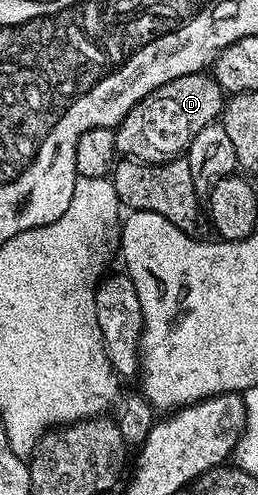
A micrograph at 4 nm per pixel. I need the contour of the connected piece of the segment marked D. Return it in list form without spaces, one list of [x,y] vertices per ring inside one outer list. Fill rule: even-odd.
[[[208,72],[183,75],[151,91],[151,95],[127,111],[115,130],[117,152],[122,158],[150,163],[172,158],[188,150],[195,134],[220,118],[226,100],[225,90],[219,87],[219,83]]]

